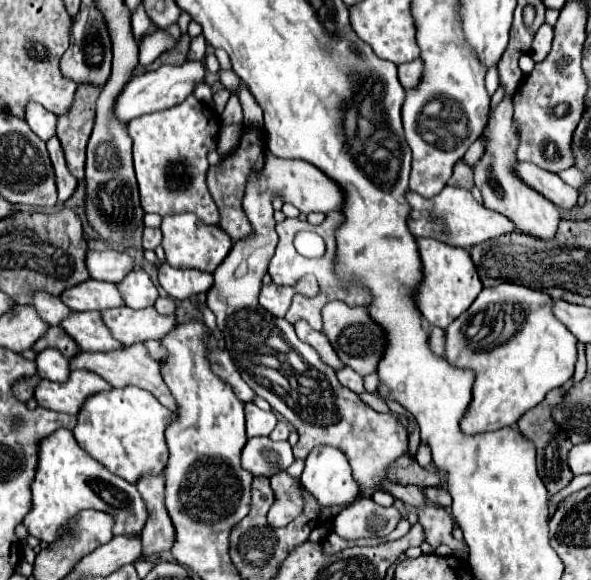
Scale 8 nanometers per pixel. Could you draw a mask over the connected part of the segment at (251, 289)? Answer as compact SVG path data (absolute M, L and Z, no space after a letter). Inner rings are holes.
M266 150L262 170L250 174L242 206L254 232L234 242L230 256L226 256L226 260L214 272L214 286L208 290L206 300L208 308L216 314L218 328L224 334L226 348L240 376L260 398L264 398L272 406L272 410L280 412L296 428L300 440L292 446L294 458L306 460L310 450L322 444L342 450L350 462L354 480L360 488L380 488L392 494L396 500L418 506L418 522L426 528L426 542L434 548L446 544L452 550L456 550L458 556L462 556L460 552L466 548L466 544L452 538L452 516L438 506L424 504L426 498L422 494L422 488L402 486L398 482L388 480L386 476L388 466L396 458L400 458L408 448L408 432L400 424L398 416L392 412L380 414L366 406L358 398L358 394L354 394L338 382L336 372L320 360L314 348L310 348L296 336L294 326L290 322L286 326L284 318L276 318L260 306L258 292L262 288L262 276L268 272L270 258L274 256L274 248L279 240L273 217L274 198L282 198L284 202L294 204L304 214L326 214L332 210L340 210L344 204L344 194L340 192L340 186L334 180L330 180L324 172L320 172L316 166L304 160L276 158L272 152ZM286 350L296 352L302 362L292 360L294 356L290 356L288 360ZM454 542L458 542L456 548Z

